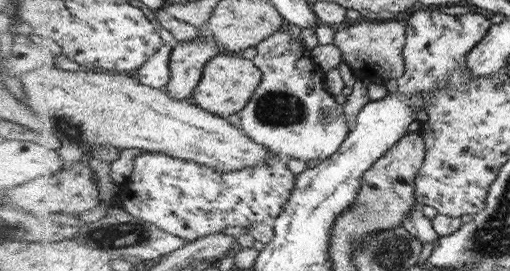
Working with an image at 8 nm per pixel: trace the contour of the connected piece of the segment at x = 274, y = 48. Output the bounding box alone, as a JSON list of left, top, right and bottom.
[239,27,349,161]

